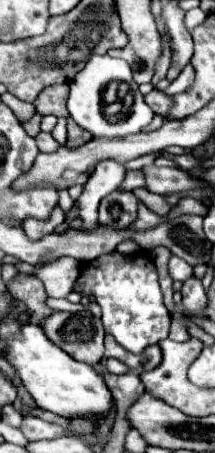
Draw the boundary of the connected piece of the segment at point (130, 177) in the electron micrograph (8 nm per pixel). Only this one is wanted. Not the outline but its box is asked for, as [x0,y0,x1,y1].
[121,171,145,191]

